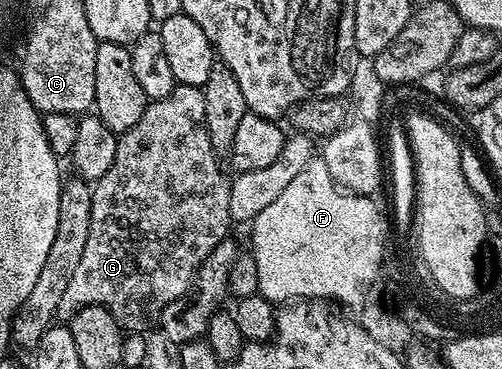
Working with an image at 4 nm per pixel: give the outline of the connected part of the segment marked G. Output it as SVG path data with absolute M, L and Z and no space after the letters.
M176 84L173 94L169 94L169 98L150 101L145 114L141 114L137 126L133 126L128 132L124 132L118 137L116 160L109 166L109 170L106 170L103 177L94 181L91 189L92 218L90 219L89 238L86 239L85 252L81 257L81 262L78 263L77 270L74 271L73 278L70 279L69 286L66 287L65 294L62 295L59 316L70 318L85 306L96 304L111 311L113 318L117 318L117 322L123 327L124 333L146 333L154 325L151 323L155 319L158 321L166 313L170 304L189 291L192 282L195 280L197 270L205 262L205 258L211 251L223 240L228 239L230 232L227 231L233 227L233 221L229 214L231 180L219 169L219 164L221 164L220 157L215 155L213 146L209 142L209 130L205 126L205 98L202 88Z

